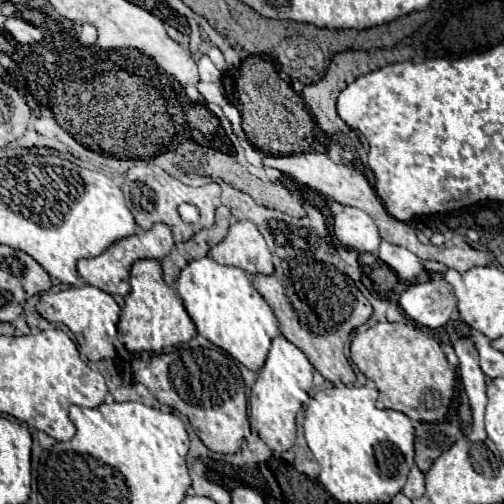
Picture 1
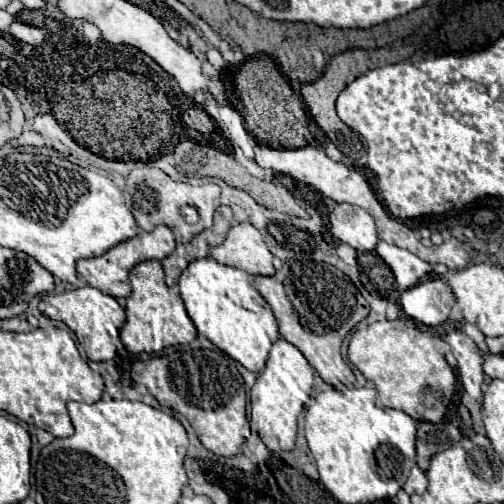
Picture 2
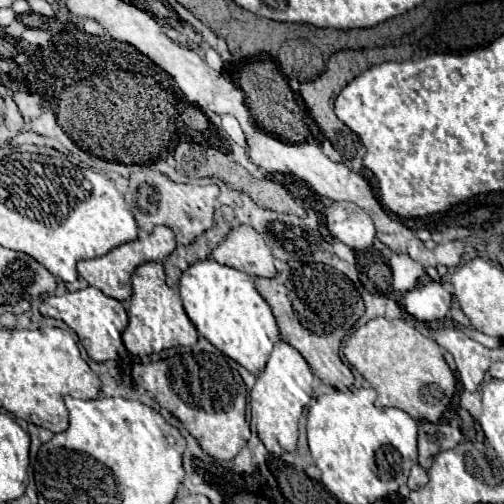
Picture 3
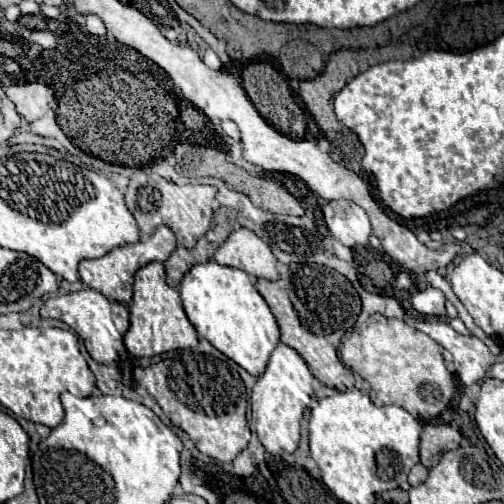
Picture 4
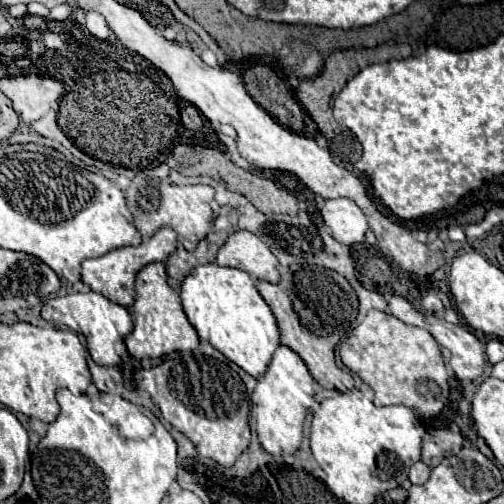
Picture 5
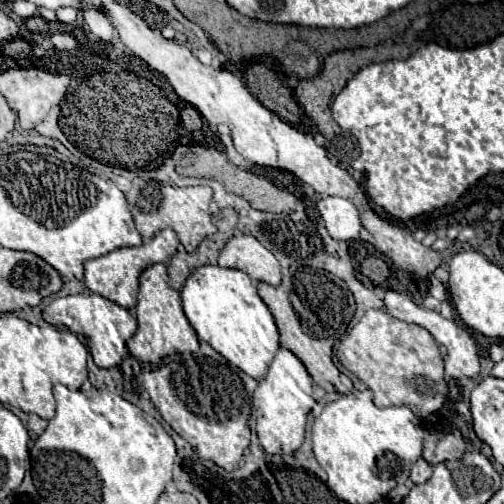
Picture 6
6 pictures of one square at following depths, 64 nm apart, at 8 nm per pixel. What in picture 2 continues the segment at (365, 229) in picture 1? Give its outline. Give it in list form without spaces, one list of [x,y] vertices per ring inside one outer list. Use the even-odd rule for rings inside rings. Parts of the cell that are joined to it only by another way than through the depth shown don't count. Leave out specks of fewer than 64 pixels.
[[[338,204],[330,214],[330,232],[344,244],[350,244],[358,252],[372,252],[378,242],[374,218],[352,204]]]

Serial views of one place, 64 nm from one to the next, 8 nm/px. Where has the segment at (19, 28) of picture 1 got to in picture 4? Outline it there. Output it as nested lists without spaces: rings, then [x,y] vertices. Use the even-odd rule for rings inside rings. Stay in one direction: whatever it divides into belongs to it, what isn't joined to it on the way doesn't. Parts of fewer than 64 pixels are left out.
[[[34,30],[30,38],[44,49],[54,49],[57,46],[56,36],[48,30]]]

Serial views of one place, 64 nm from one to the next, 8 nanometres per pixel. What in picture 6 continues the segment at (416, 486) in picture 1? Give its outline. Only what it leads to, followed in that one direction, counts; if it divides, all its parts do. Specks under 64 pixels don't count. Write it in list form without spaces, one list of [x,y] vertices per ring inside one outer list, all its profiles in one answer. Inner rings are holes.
[[[424,458],[416,460],[416,464],[412,466],[412,472],[410,472],[410,480],[412,480],[414,484],[422,484],[422,482],[426,482],[430,476],[432,476],[432,466],[430,466]]]

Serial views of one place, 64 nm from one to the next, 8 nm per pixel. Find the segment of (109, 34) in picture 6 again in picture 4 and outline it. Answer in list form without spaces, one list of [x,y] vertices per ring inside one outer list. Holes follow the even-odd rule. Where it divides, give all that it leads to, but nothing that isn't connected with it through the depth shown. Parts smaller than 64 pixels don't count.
[[[88,14],[86,16],[86,28],[94,36],[106,36],[106,26],[104,26],[104,22],[96,14]]]

